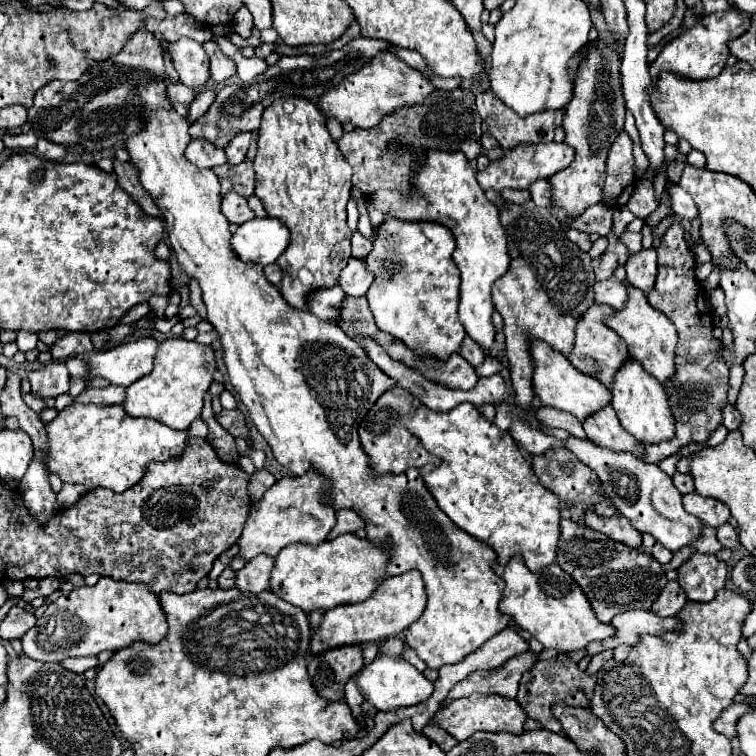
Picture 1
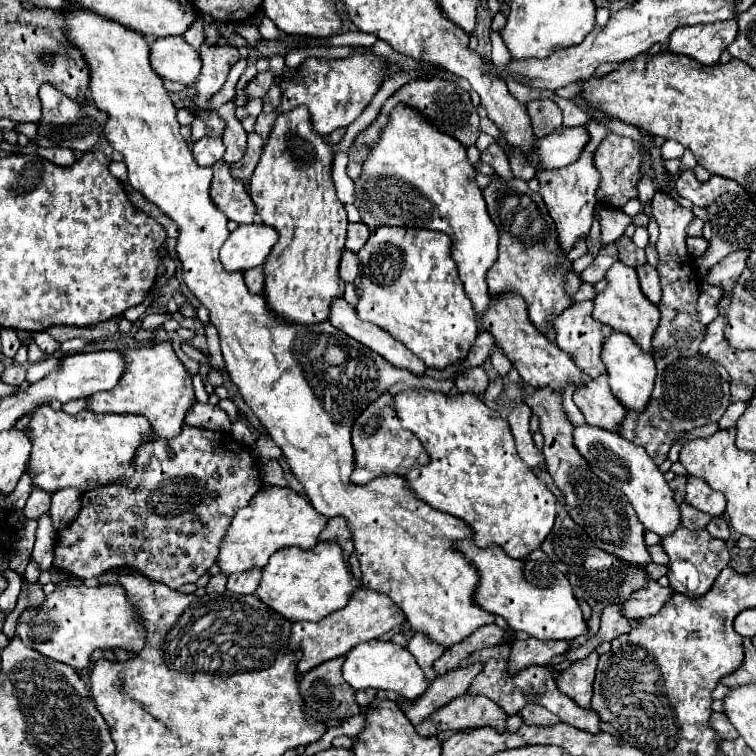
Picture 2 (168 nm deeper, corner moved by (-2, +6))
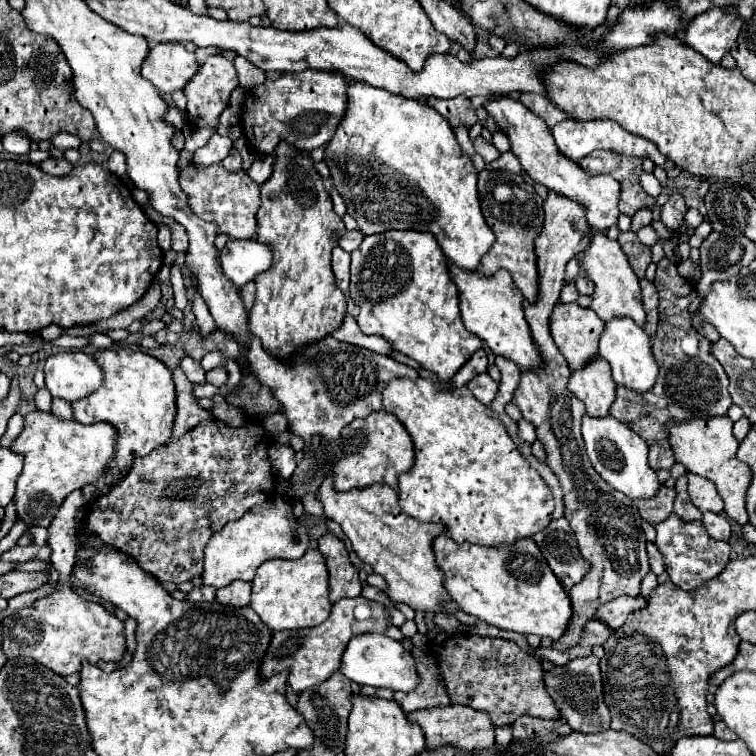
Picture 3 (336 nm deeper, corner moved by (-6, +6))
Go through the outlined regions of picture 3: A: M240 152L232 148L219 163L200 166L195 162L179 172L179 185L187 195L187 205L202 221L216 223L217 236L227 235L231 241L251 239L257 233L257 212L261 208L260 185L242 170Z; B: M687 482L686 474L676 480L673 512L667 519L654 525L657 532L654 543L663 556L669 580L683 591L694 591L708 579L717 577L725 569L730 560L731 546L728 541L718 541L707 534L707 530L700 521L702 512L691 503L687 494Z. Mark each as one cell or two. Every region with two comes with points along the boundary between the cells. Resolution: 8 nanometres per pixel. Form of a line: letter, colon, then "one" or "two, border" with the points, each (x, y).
A: two, border (222, 164), (226, 170), (231, 172), (242, 170)
B: two, border (673, 512), (686, 521), (699, 520)

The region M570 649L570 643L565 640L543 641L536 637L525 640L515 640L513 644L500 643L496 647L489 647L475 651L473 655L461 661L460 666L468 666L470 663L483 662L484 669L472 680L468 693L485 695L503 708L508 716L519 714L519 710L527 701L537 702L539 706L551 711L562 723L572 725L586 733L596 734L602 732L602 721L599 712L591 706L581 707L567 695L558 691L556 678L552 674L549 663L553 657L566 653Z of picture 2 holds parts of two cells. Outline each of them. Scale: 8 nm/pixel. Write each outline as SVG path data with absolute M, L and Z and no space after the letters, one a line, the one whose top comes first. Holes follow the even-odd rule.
M536 637L525 640L515 640L510 647L507 668L509 676L514 676L526 667L549 667L553 657L566 653L570 649L570 643L565 640L543 641Z
M500 643L496 647L491 646L486 649L480 649L475 651L473 655L468 656L467 659L461 661L460 666L468 666L474 662L483 662L484 664L484 669L472 680L468 693L487 696L487 698L495 701L500 708L503 708L508 716L519 714L519 710L522 710L526 702L532 701L551 711L566 725L572 725L572 727L591 734L602 732L600 727L602 721L599 712L595 711L591 706L581 707L578 703L575 703L574 699L570 699L567 695L558 691L557 679L554 678L550 667L526 667L526 669L521 669L514 676L509 676L507 660L511 646L512 644L510 643Z

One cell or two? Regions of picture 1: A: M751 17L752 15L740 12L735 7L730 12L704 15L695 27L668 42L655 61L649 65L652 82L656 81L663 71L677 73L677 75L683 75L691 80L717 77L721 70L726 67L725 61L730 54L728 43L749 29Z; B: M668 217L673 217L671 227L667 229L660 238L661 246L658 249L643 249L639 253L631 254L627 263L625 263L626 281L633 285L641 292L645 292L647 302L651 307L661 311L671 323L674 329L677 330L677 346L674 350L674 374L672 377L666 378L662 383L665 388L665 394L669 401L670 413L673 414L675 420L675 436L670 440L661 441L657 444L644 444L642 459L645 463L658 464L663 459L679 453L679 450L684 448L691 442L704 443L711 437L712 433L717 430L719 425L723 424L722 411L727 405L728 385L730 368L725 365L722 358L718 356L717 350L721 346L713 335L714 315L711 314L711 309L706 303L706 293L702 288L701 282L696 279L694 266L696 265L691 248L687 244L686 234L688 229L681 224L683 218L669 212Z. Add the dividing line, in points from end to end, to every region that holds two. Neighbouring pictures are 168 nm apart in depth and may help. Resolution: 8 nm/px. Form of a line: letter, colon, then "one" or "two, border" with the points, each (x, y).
A: one
B: two, border (656, 250), (657, 274), (654, 286), (646, 294)

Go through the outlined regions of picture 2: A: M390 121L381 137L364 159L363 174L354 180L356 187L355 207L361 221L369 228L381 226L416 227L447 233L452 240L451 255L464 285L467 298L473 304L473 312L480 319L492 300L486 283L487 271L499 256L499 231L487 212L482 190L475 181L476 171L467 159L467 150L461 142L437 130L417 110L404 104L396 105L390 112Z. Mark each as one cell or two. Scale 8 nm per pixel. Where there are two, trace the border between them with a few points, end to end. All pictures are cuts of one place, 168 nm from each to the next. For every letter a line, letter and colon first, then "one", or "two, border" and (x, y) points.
A: one

